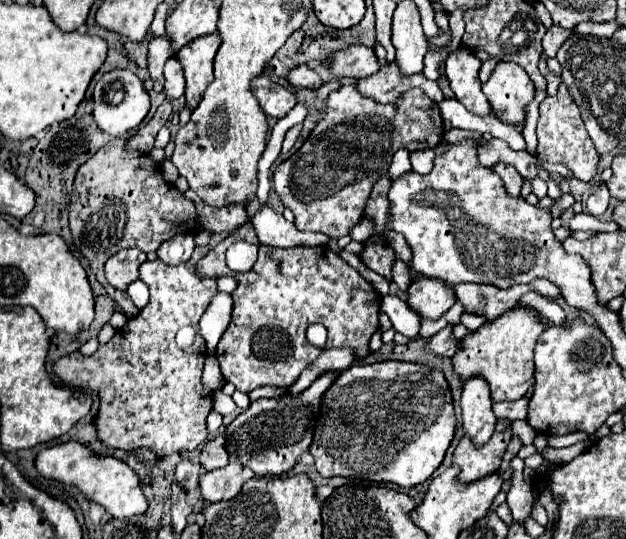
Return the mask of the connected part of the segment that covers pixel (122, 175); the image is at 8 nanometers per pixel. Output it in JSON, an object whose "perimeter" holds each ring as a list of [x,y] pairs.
{"perimeter":[[[114,138],[78,168],[74,190],[70,194],[70,230],[74,246],[90,262],[98,282],[124,310],[124,314],[132,318],[138,314],[138,308],[132,304],[130,296],[104,280],[106,260],[122,248],[156,252],[162,242],[183,232],[181,223],[184,220],[185,232],[192,234],[198,228],[198,214],[194,202],[162,178],[160,164],[152,162],[148,154],[126,150],[126,144],[128,138]]]}

